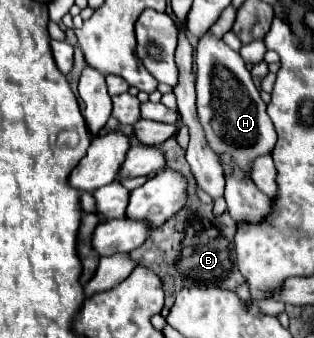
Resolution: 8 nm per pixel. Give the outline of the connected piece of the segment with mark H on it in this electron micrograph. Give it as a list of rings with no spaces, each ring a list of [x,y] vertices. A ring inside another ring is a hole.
[[[205,34],[195,50],[195,64],[197,116],[205,130],[207,144],[217,154],[225,176],[233,174],[233,170],[241,170],[243,176],[249,178],[255,158],[271,154],[277,140],[273,122],[265,112],[265,102],[261,100],[259,90],[253,84],[253,78],[245,68],[243,58],[235,50],[231,50],[223,40]],[[225,154],[231,156],[233,164],[221,160],[221,156]]]

